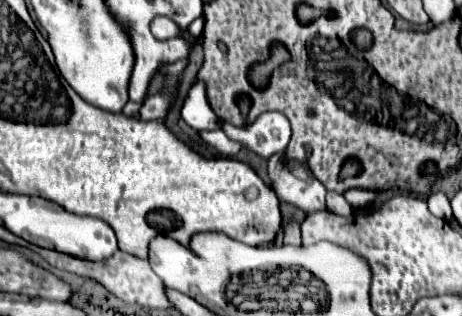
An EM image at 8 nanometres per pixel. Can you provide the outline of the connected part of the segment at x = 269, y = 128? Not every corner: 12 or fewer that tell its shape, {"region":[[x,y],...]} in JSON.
{"region":[[278,111],[260,115],[248,127],[224,123],[230,139],[264,159],[282,153],[292,134]]}

